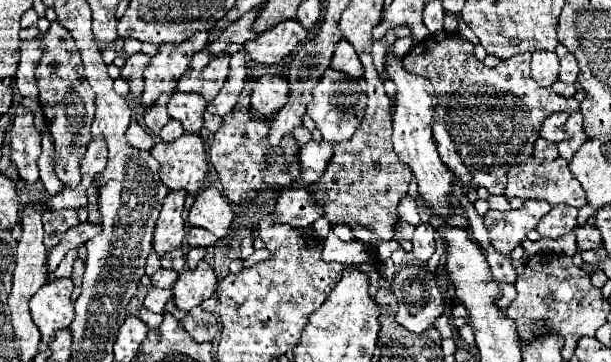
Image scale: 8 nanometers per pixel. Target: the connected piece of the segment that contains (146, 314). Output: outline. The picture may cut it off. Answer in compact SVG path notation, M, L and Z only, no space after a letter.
M141 308L139 318L141 318L149 328L157 328L157 326L161 326L161 322L163 322L163 314L153 314L153 312L145 310L145 308Z

